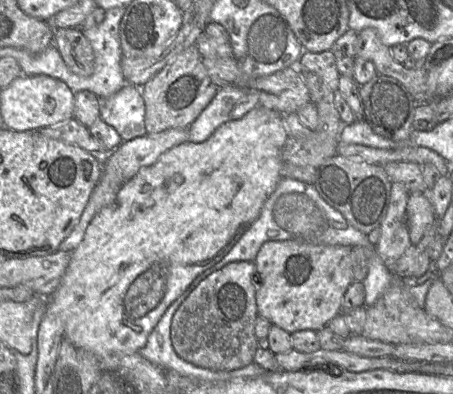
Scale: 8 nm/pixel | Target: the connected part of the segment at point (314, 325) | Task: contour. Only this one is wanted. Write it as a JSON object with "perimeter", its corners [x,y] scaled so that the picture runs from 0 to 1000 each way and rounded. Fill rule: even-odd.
{"perimeter":[[[653,609],[581,617],[561,660],[570,799],[640,848],[662,838],[700,843],[720,830],[748,797],[757,749],[781,716],[775,637],[770,624],[695,622]]]}

